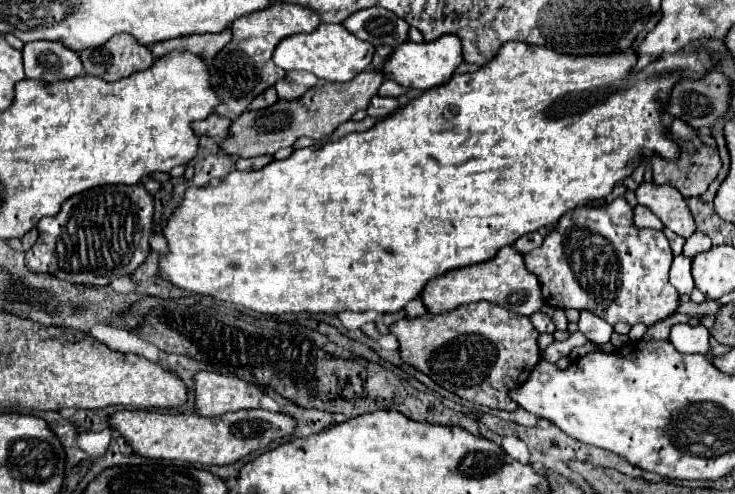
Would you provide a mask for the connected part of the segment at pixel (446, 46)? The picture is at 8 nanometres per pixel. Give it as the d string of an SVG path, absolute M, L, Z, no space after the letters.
M448 34L442 36L434 42L404 42L400 44L394 54L390 56L390 60L384 66L384 76L402 84L402 86L410 86L410 88L420 88L420 90L430 90L434 86L442 86L446 84L452 74L456 72L456 68L464 62L462 58L462 42L456 34Z

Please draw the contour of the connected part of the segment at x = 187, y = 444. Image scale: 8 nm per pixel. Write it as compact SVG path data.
M262 408L228 412L224 416L196 416L196 414L160 414L152 410L122 410L110 418L114 430L118 430L136 454L144 458L166 458L200 464L234 464L244 456L264 448L284 436L290 436L296 428L296 420L282 412L268 412Z

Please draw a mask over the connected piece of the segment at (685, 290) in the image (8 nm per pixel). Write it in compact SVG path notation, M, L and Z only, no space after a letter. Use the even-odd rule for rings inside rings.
M684 254L674 256L672 268L670 268L670 284L678 290L678 294L690 294L694 288L694 280L690 274L690 258Z

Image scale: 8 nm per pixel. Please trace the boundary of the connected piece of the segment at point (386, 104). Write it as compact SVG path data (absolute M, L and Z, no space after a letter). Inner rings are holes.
M374 96L368 104L368 116L374 120L386 118L388 114L392 114L398 108L398 100L396 98L384 98L384 96Z

